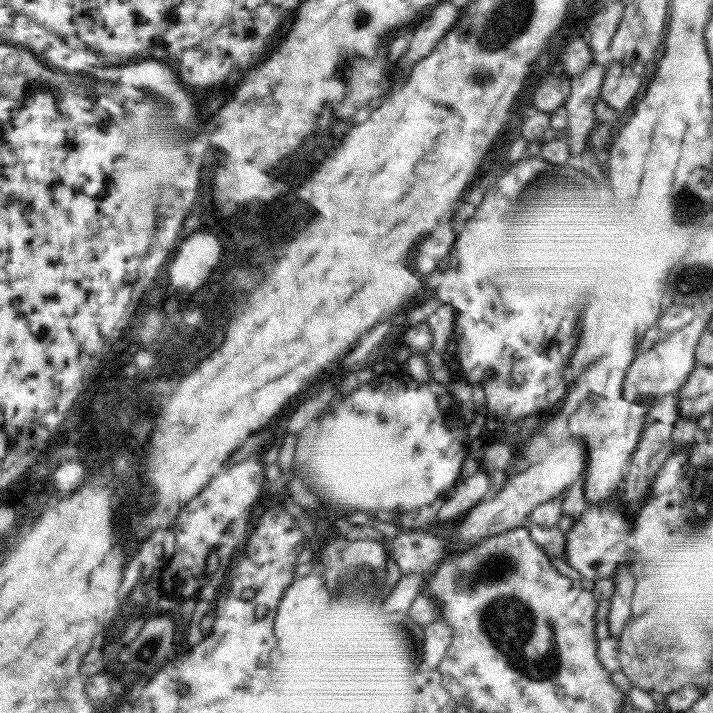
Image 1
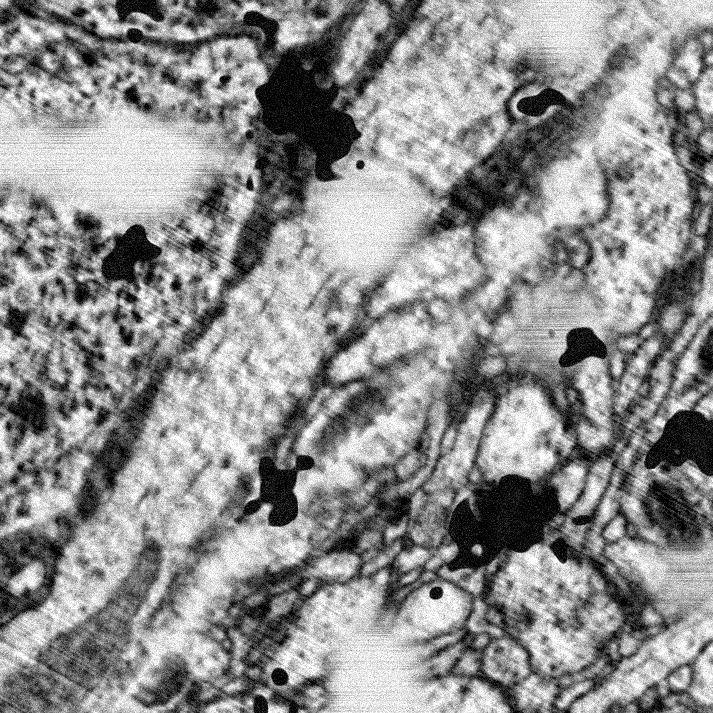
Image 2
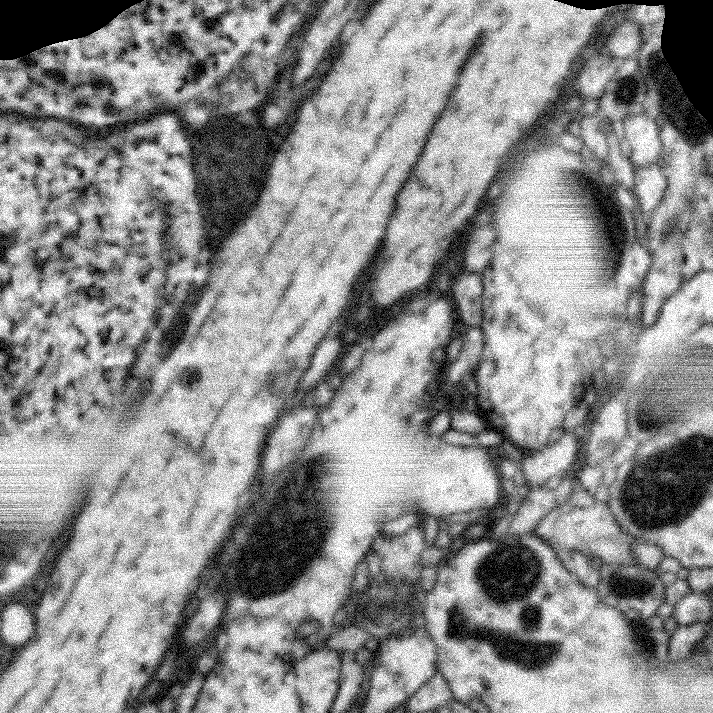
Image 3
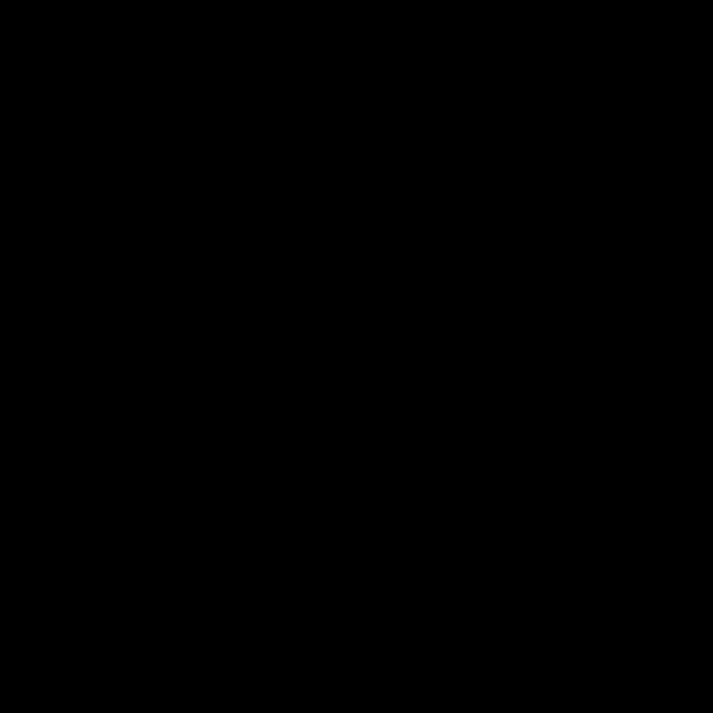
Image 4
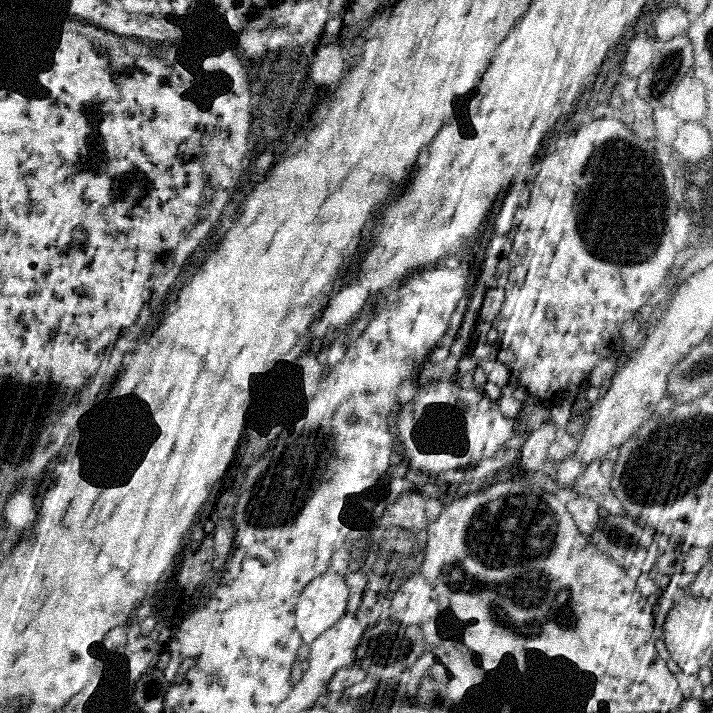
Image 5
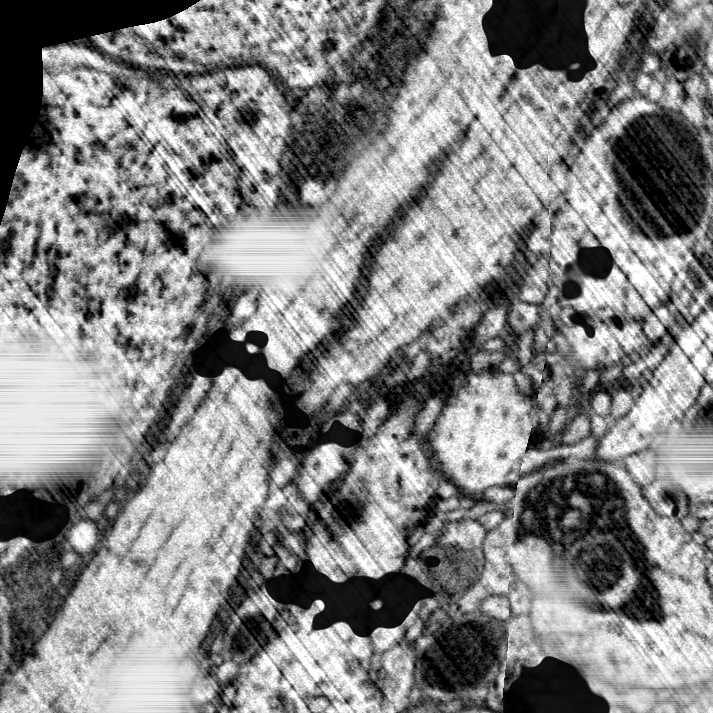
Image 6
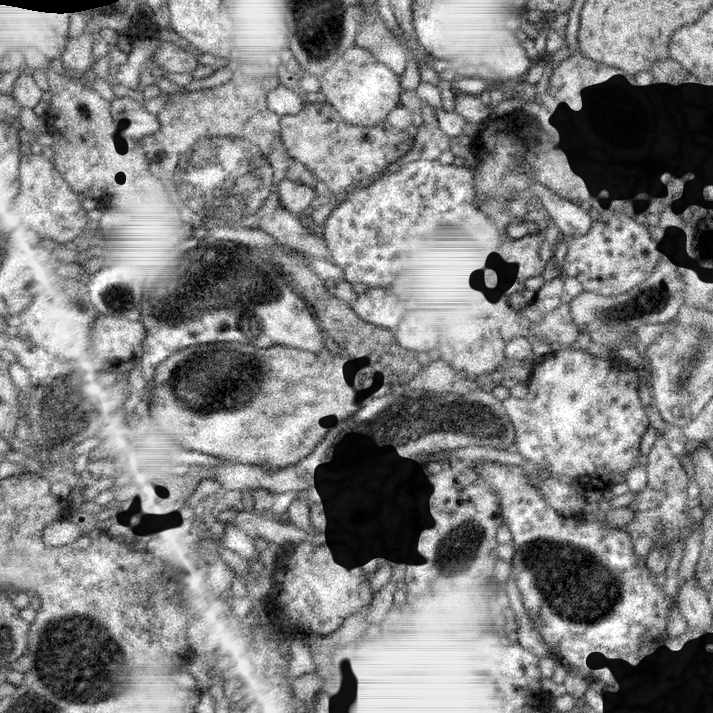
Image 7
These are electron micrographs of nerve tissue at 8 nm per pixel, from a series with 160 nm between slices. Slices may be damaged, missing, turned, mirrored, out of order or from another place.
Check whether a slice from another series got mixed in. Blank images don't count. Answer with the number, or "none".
7

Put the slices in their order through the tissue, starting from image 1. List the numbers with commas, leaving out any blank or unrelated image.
1, 6, 5, 3, 2

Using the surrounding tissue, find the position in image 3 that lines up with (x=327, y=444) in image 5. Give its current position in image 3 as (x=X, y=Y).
(x=305, y=510)

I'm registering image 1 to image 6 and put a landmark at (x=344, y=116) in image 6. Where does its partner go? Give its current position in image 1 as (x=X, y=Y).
(x=253, y=113)

